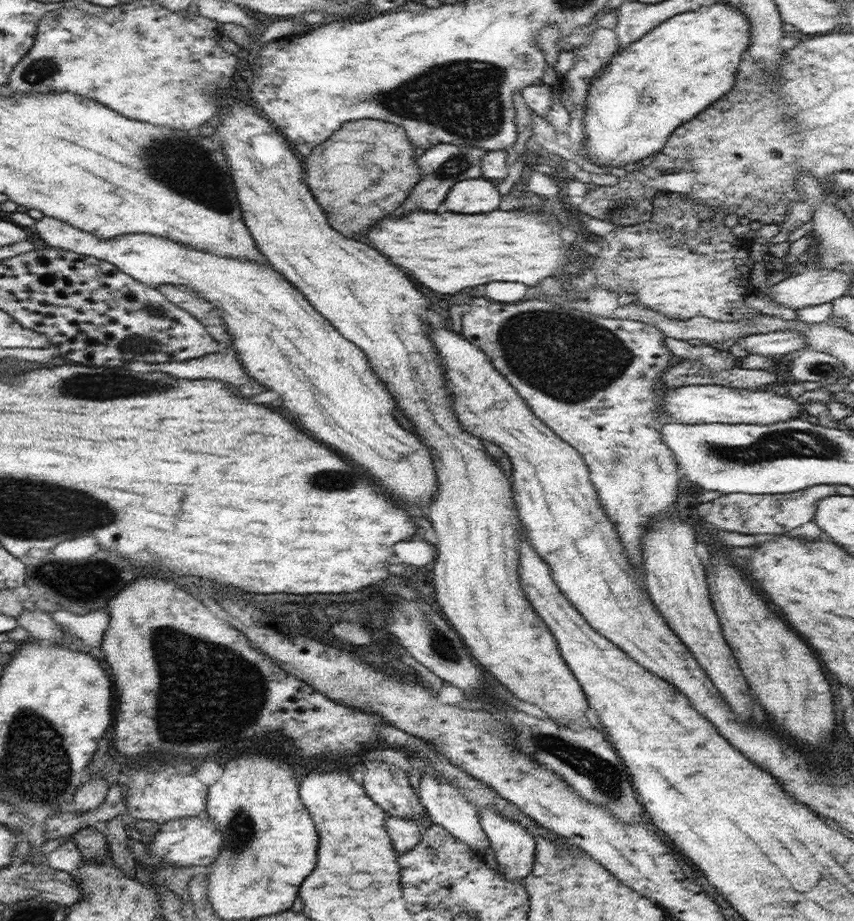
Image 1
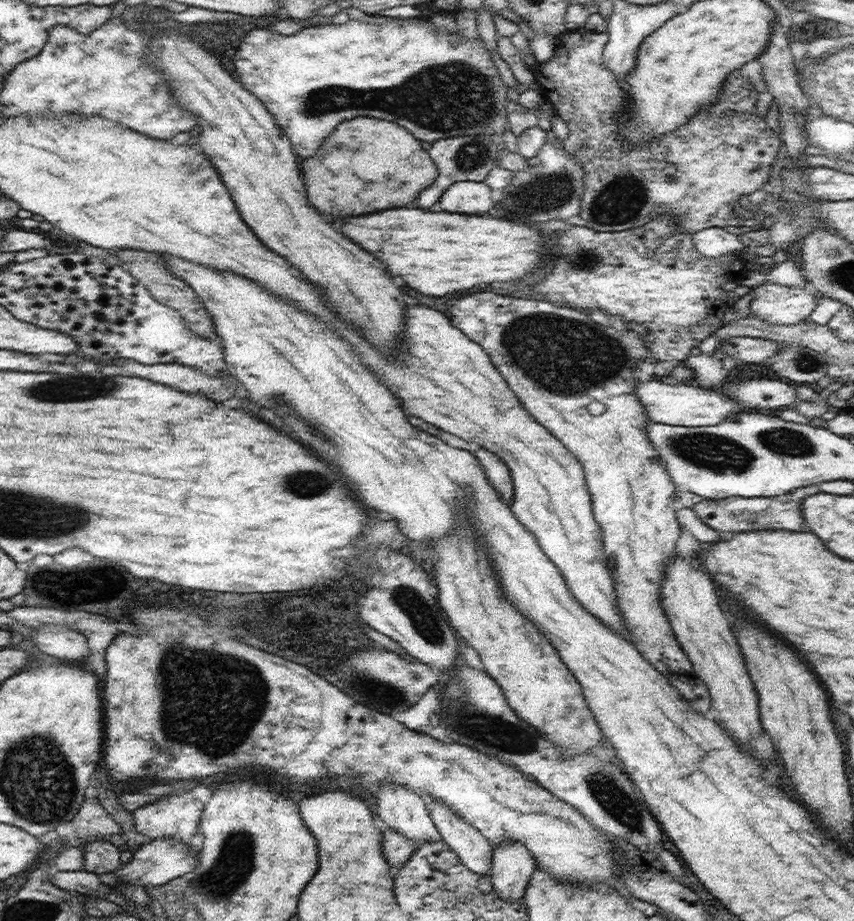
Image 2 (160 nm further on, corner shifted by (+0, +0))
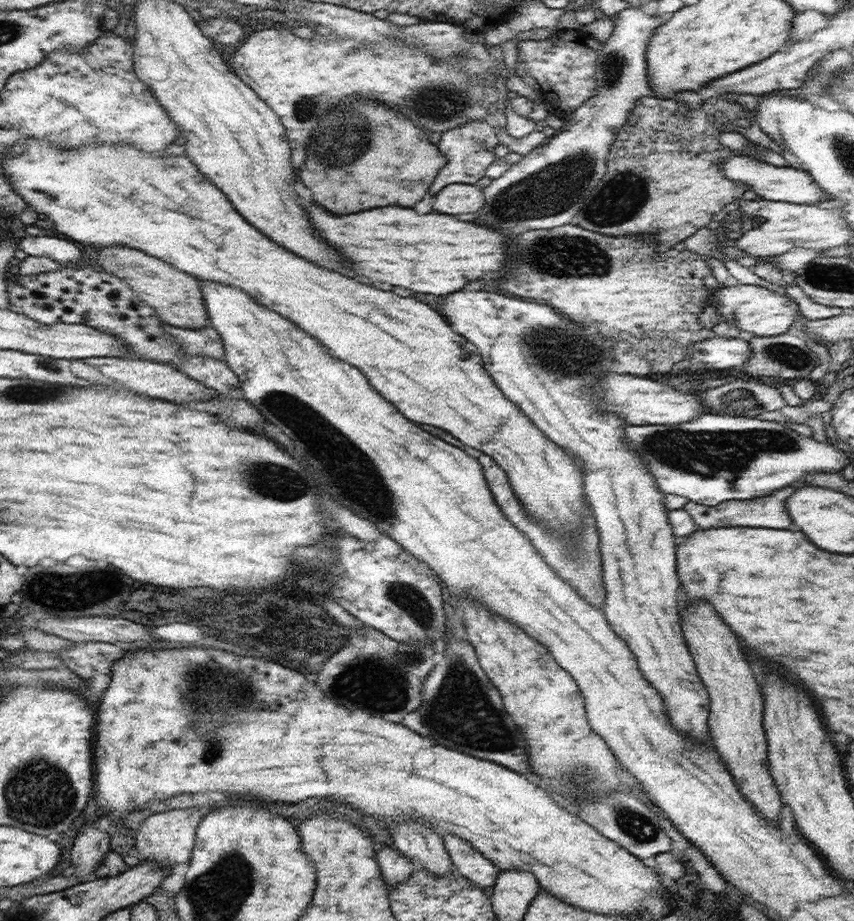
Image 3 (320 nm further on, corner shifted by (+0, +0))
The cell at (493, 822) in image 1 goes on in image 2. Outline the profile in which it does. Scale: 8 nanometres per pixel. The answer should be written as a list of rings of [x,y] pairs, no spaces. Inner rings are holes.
[[[514,840],[497,844],[490,870],[493,889],[506,902],[520,900],[536,867],[534,857],[523,844]]]

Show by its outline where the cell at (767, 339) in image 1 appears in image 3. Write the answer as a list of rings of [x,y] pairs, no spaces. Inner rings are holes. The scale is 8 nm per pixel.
[[[712,337],[704,342],[696,342],[686,356],[695,365],[710,369],[740,369],[746,364],[751,353],[750,343],[738,338]]]

